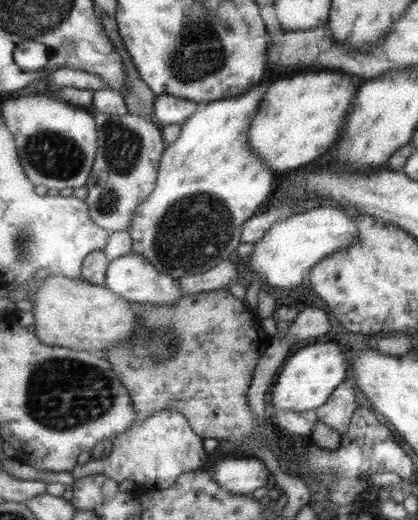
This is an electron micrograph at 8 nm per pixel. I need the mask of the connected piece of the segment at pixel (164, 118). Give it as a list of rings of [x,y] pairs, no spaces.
[[[168,94],[156,95],[153,103],[153,120],[159,126],[184,124],[188,116],[197,109],[197,103]]]

